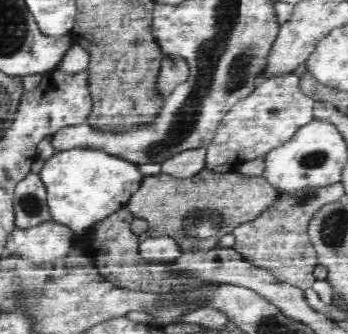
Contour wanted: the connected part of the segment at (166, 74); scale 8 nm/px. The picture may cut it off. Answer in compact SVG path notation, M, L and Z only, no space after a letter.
M176 54L164 55L161 59L160 73L155 83L157 95L167 98L173 89L184 83L189 76L188 62Z

